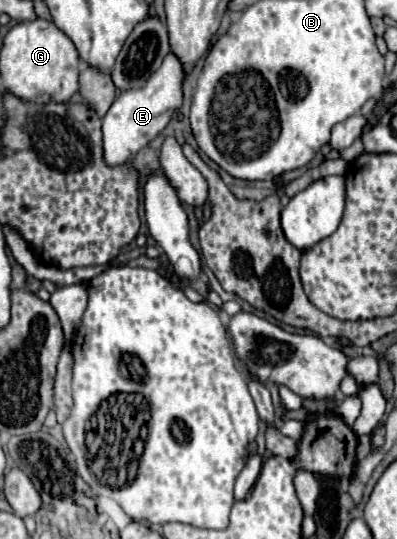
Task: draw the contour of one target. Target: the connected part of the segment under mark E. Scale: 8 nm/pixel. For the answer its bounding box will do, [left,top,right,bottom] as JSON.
[101,53,183,167]

